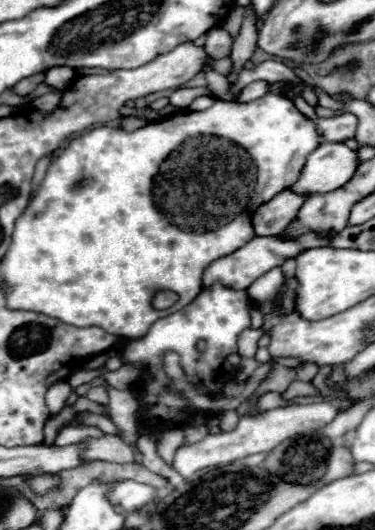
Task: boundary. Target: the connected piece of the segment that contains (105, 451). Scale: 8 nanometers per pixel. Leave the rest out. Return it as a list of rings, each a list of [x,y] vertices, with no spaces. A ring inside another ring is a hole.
[[[104,435],[102,439],[86,439],[84,457],[86,459],[100,459],[100,461],[114,461],[114,463],[134,463],[136,449],[122,441],[118,435]]]

